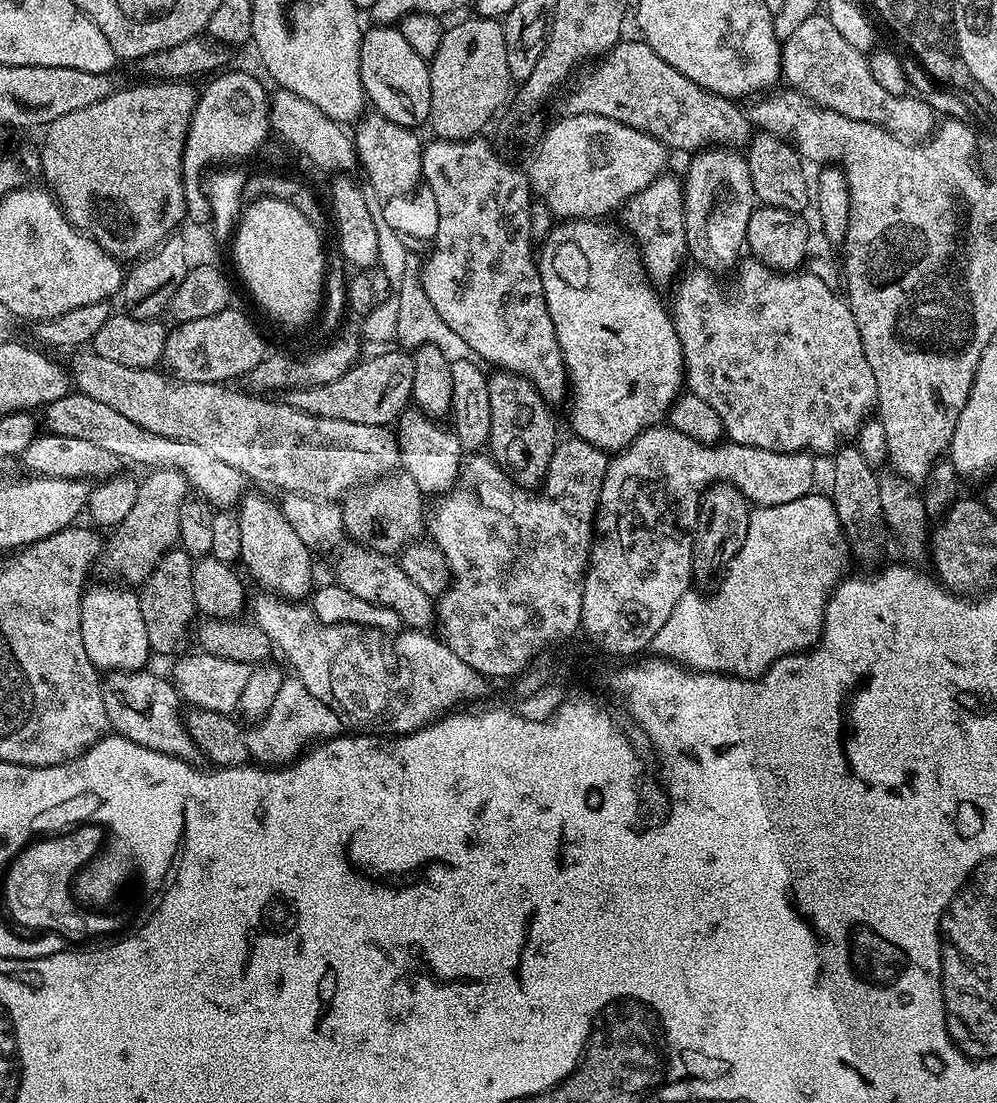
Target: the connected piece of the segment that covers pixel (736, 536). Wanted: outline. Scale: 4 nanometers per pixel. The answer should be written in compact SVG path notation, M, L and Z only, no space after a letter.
M711 484L703 492L692 534L692 579L697 585L711 585L728 567L738 550L742 550L742 542L748 529L749 511L748 499L733 484Z

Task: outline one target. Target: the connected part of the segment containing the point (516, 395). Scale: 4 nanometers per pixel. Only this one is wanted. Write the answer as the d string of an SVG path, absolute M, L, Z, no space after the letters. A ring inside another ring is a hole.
M496 370L488 376L488 393L490 394L490 434L487 447L490 455L515 483L525 490L535 489L543 484L544 476L548 473L550 458L554 454L558 437L556 437L556 420L552 417L549 401L542 398L542 394L525 376L516 372Z

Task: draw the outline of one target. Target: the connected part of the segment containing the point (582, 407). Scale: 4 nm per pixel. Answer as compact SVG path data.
M589 218L587 220L565 220L553 227L550 235L542 241L541 250L538 252L538 263L540 265L540 277L542 278L542 290L546 294L546 306L550 310L550 322L554 322L554 330L558 334L558 346L564 355L564 365L568 371L570 381L570 400L572 396L572 428L579 439L598 446L609 454L615 454L622 448L627 448L638 434L642 434L646 428L657 427L672 411L676 397L681 395L686 384L686 373L684 370L684 351L682 342L678 338L676 324L672 321L666 304L660 301L660 296L655 287L650 283L646 269L642 263L637 245L633 239L624 234L620 228L612 224L604 224L603 219Z

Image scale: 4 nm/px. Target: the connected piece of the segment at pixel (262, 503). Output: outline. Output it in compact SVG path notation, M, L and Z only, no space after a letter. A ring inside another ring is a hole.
M248 494L240 501L235 515L238 518L238 530L242 530L242 554L239 563L248 567L249 574L264 587L261 589L265 593L293 602L303 601L314 588L314 583L312 584L312 556L314 557L314 552L313 549L307 548L302 542L302 538L298 538L298 530L294 530L294 526L290 526L290 522L286 522L279 503L275 499L272 501L267 500L264 496Z

